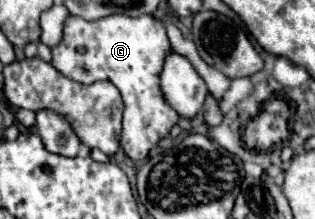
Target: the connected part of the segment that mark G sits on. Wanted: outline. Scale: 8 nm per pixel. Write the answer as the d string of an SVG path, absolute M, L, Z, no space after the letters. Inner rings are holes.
M67 16L63 38L53 48L51 64L71 80L91 84L95 80L109 78L119 88L125 102L121 148L131 160L139 162L147 158L149 150L163 140L171 126L181 118L165 100L159 86L163 58L169 48L171 44L165 34L165 26L161 20L155 20L155 16L105 16L93 22L83 20L81 16ZM79 48L85 52L79 52Z

